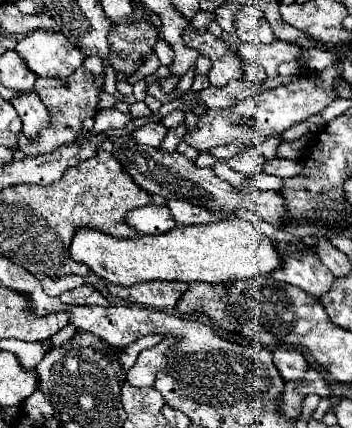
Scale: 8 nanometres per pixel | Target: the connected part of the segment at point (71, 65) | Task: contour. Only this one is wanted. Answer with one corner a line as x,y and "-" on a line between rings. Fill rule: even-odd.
34,31
18,41
16,51
38,77
68,77
84,63
84,53
60,31

